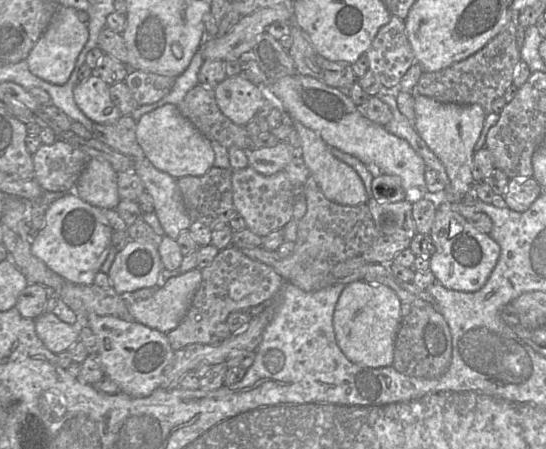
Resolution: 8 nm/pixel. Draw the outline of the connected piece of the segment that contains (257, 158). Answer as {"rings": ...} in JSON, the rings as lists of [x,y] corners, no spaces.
{"rings":[[[280,141],[273,147],[244,151],[248,156],[249,166],[266,176],[283,171],[294,157],[301,157],[301,148],[295,149],[285,141]]]}

